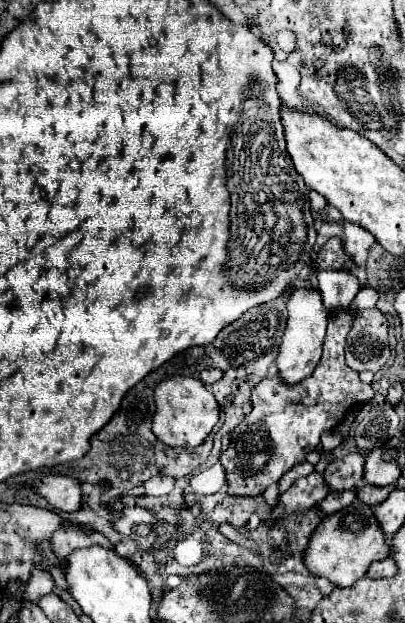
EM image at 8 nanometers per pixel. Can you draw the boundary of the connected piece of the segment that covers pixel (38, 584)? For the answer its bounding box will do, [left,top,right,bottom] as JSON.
[23,565,53,604]

